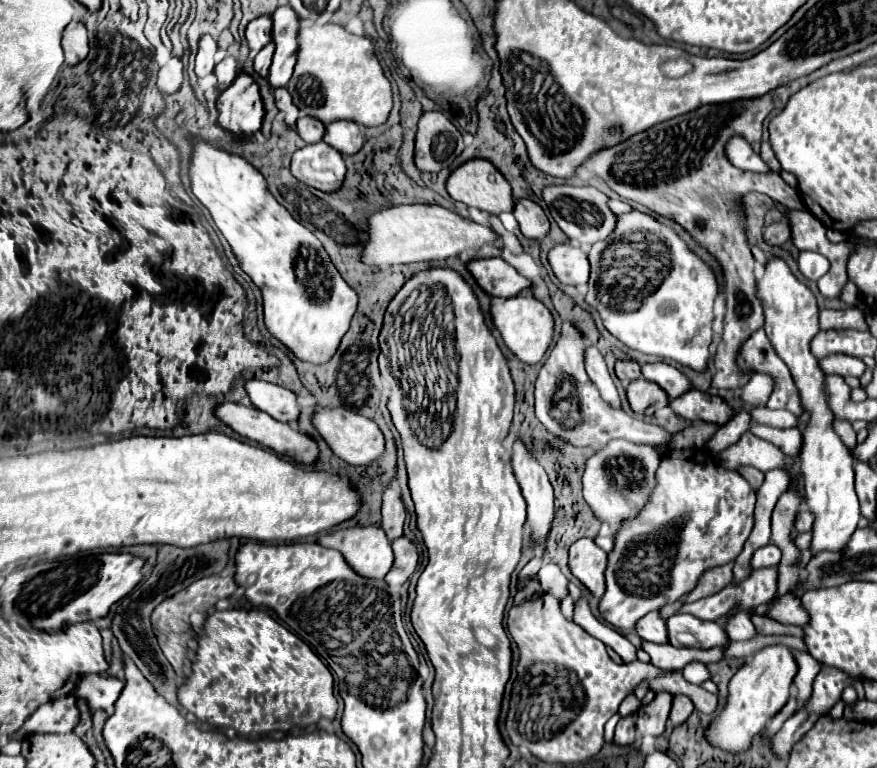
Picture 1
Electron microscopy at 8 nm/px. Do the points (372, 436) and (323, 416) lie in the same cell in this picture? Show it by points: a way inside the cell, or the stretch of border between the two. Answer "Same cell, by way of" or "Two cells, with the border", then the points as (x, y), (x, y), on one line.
Same cell, by way of (345, 436)

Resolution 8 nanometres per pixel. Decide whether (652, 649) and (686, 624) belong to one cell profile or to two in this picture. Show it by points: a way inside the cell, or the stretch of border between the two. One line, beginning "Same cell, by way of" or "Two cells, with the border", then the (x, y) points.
Two cells, with the border (669, 643), (670, 645), (673, 645), (677, 648), (696, 648), (705, 650), (710, 650), (718, 647), (726, 647)

